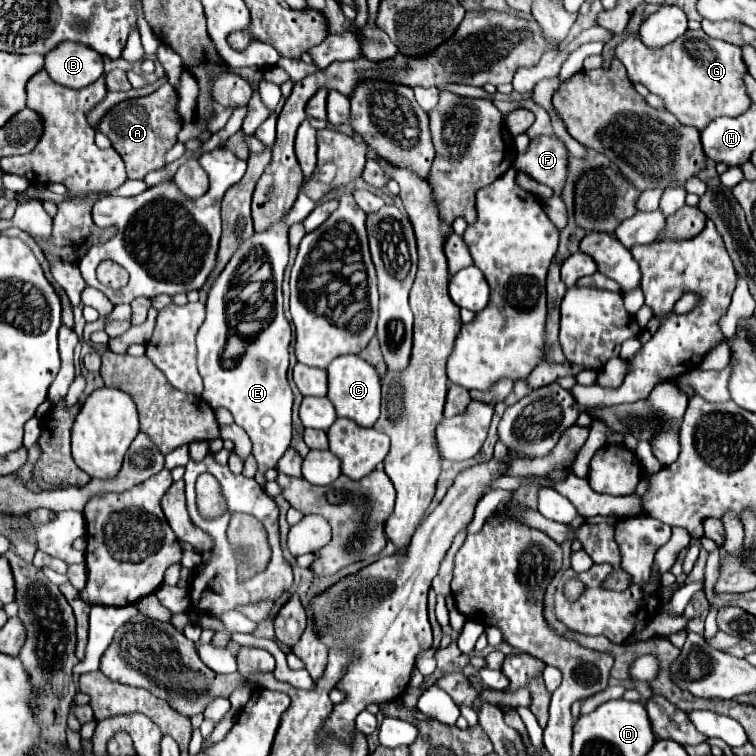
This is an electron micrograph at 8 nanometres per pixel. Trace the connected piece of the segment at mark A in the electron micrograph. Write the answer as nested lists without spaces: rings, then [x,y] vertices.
[[[166,82],[154,94],[116,104],[100,122],[98,130],[112,140],[112,146],[126,162],[128,178],[144,180],[148,172],[164,168],[164,154],[176,144],[176,134],[182,128],[182,120],[176,114],[174,104],[176,90]]]

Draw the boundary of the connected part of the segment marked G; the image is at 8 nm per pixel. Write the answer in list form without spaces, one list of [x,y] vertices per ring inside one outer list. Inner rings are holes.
[[[688,30],[662,50],[646,48],[638,34],[634,34],[616,46],[616,58],[626,66],[630,80],[644,84],[664,100],[664,108],[682,124],[698,130],[718,116],[740,116],[750,102],[742,82],[748,72],[742,50],[724,40],[710,38],[704,30]]]

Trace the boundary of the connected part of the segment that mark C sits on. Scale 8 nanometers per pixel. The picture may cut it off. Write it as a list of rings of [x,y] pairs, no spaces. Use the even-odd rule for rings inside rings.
[[[340,356],[328,368],[328,400],[334,404],[338,418],[350,418],[358,426],[374,426],[380,416],[380,378],[378,372],[360,356]]]

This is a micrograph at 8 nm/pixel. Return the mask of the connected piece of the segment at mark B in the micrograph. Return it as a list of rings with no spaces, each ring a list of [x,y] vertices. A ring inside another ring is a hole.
[[[62,42],[46,54],[46,72],[66,88],[86,88],[104,74],[102,56],[84,44]]]

